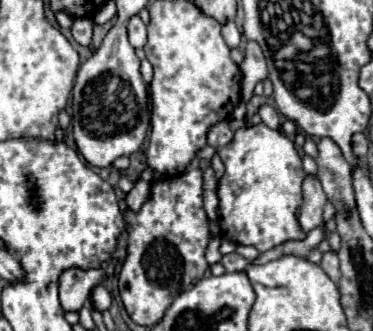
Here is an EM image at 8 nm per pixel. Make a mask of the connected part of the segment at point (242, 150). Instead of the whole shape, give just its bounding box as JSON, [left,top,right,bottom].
[218,122,306,252]

